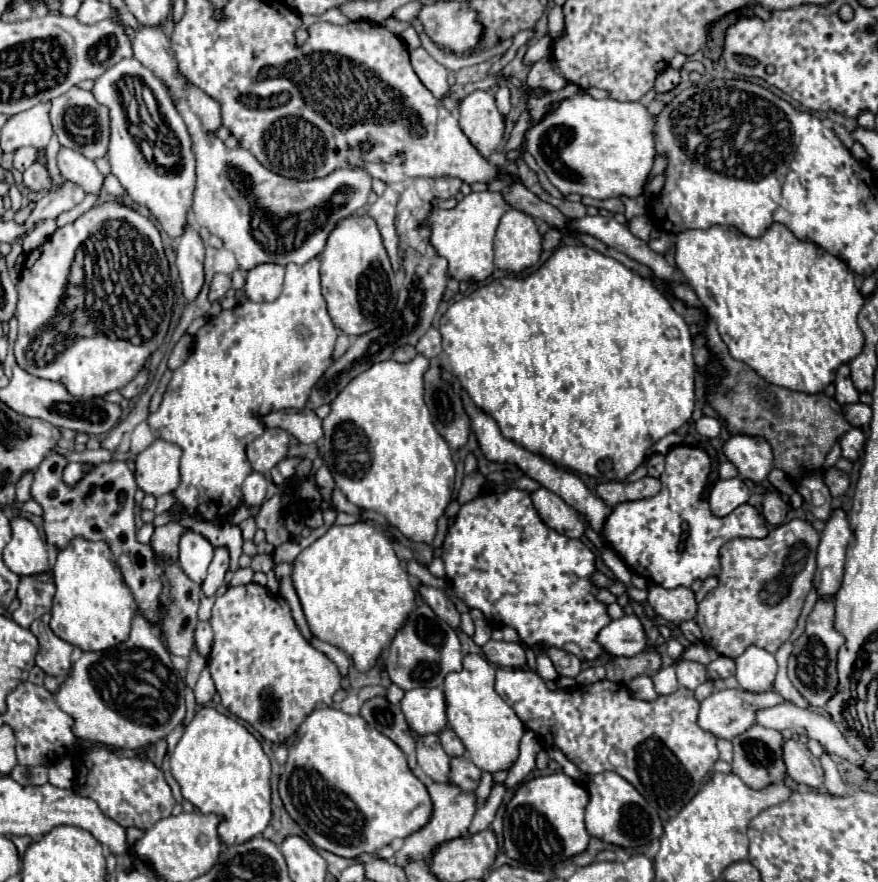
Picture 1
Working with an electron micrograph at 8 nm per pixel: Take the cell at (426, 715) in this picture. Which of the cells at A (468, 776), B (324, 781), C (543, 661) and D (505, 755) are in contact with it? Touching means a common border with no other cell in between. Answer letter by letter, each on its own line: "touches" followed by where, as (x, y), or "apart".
A: apart
B: apart
C: apart
D: touches (446, 706)

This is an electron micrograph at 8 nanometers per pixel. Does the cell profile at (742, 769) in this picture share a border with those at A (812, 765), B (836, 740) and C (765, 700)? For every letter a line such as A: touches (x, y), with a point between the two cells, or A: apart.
A: touches (783, 756)
B: touches (770, 728)
C: touches (743, 732)

